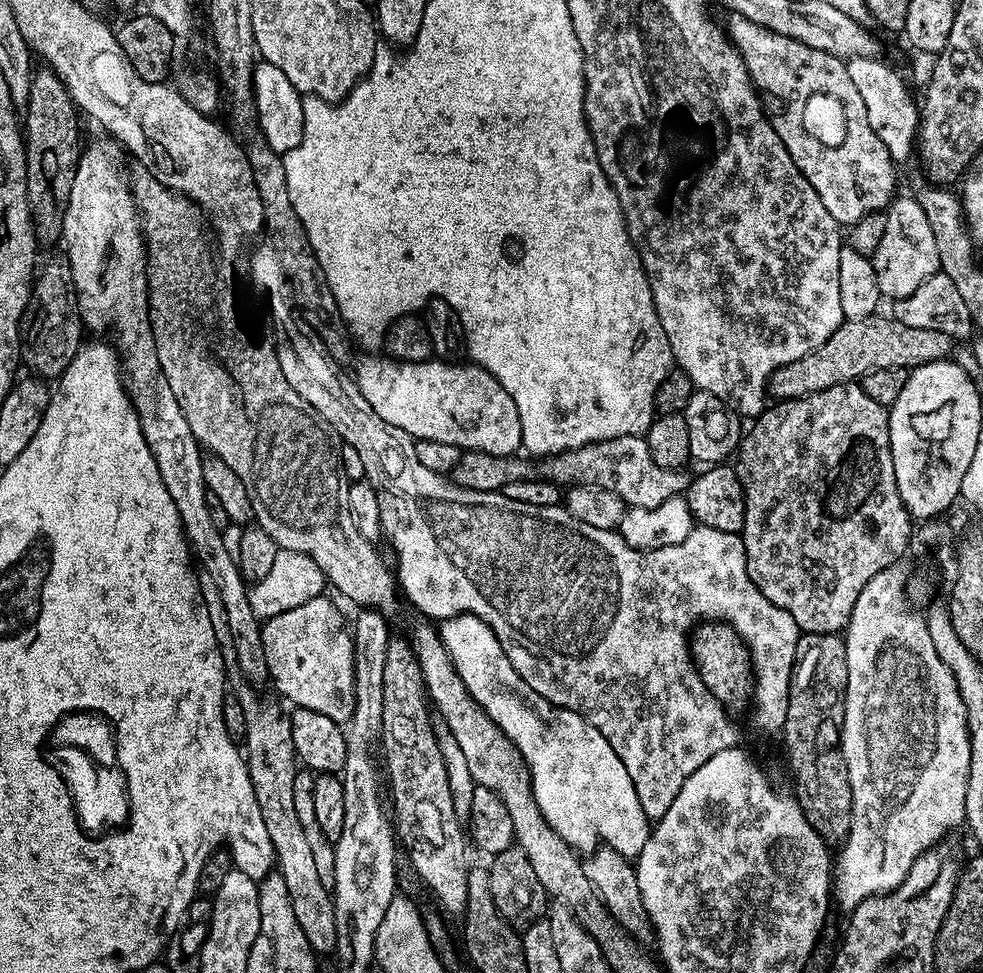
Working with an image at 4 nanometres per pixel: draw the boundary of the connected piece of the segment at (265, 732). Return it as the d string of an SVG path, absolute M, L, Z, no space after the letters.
M248 688L239 690L238 697L248 723L246 763L250 782L254 786L254 798L258 798L258 810L262 810L263 833L276 851L275 867L280 868L284 888L288 891L286 902L294 910L296 924L302 926L302 934L306 934L306 942L312 951L317 954L331 953L336 947L336 915L332 893L322 886L318 878L310 841L306 839L302 822L298 822L298 813L294 810L294 778L298 761L291 715L283 712L272 700L259 700Z

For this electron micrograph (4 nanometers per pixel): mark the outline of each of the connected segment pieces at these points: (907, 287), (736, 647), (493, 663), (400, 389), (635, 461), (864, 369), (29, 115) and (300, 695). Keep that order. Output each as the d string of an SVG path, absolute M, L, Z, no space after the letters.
M902 196L895 197L889 204L886 210L886 229L870 257L881 295L887 299L890 297L890 300L908 297L922 281L941 271L936 239L924 210L915 197Z
M716 622L711 628L712 632L698 630L693 633L690 640L692 661L706 690L710 690L710 694L714 694L714 698L718 698L720 705L727 708L729 713L737 714L749 707L754 695L752 654L744 644L744 639L728 624Z
M467 614L451 616L439 625L438 631L454 662L456 673L462 678L474 702L524 755L524 761L532 775L534 798L538 802L538 810L542 810L542 818L546 818L546 822L550 822L554 831L577 853L594 852L604 845L629 858L640 856L642 846L646 846L650 821L646 810L642 810L642 802L638 802L638 790L634 790L634 782L630 782L630 774L626 774L622 758L614 754L614 746L610 746L610 742L606 742L606 738L602 738L602 734L598 734L598 730L594 730L594 726L590 726L577 712L558 708L542 698L542 694L535 692L520 677L518 670L514 670L494 630L490 630L490 626L482 622L482 618Z
M368 354L366 358L360 362L357 361L356 380L354 376L354 384L357 393L363 397L368 405L374 410L374 414L378 414L378 418L382 418L386 422L390 422L390 426L398 426L398 430L406 430L406 434L410 434L412 439L433 440L434 442L446 442L450 446L458 446L462 450L470 452L485 452L486 454L494 454L495 456L516 456L522 448L522 422L518 418L518 406L514 406L514 398L510 398L510 394L506 394L506 390L502 386L502 382L498 382L498 378L494 378L494 374L490 374L485 368L480 367L475 362L451 362L443 361L439 358L423 360L422 362L397 361L389 357L376 356L378 354Z
M644 436L594 440L580 448L537 459L535 464L535 475L541 480L547 480L557 486L573 484L602 486L602 490L614 490L614 494L618 494L618 498L622 498L628 508L662 506L666 498L687 493L690 483L687 471L658 466L658 462L654 462L654 457L650 455L650 446Z
M880 315L853 320L846 318L838 330L834 330L834 334L818 346L818 350L810 350L810 354L802 354L802 358L786 362L786 366L778 366L778 370L768 376L767 395L776 402L797 400L835 384L859 381L861 376L875 368L898 366L911 370L926 362L946 360L953 355L954 341L951 336L942 334L942 330L921 330L919 326L906 326L906 322L898 322L891 315Z
M49 67L37 69L32 76L30 96L24 109L24 133L26 158L26 194L32 215L32 225L37 245L41 249L62 240L62 218L70 202L70 186L74 186L74 170L82 151L80 119L62 79Z
M324 594L315 596L302 606L294 606L294 610L286 610L286 614L263 621L260 633L264 652L269 661L274 662L275 675L276 672L280 675L280 692L288 696L289 705L314 710L314 714L326 714L326 718L334 718L336 724L344 726L356 709L356 650L351 631L344 629L339 610L326 597Z

